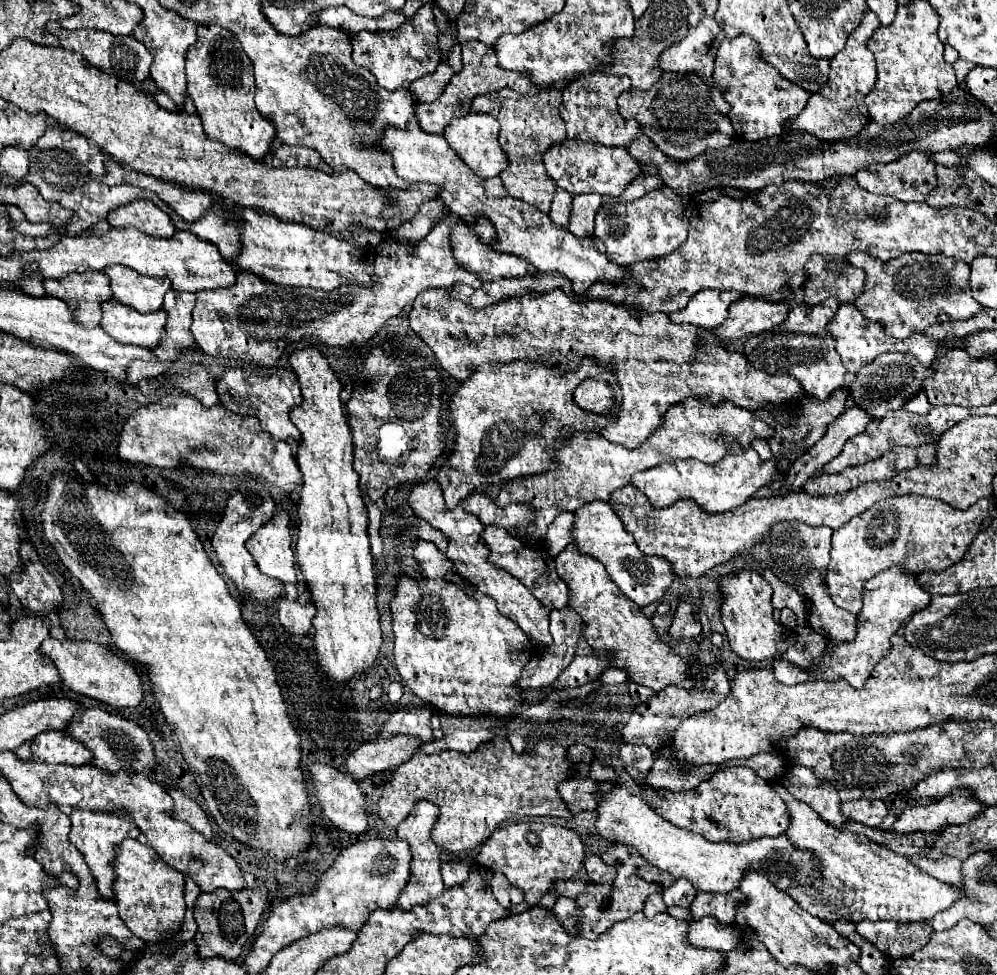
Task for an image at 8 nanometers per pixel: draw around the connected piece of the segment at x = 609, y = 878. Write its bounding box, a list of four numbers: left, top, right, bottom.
[584,855,616,885]

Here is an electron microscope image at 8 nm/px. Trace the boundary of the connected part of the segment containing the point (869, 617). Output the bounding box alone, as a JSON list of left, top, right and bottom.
[772,569,930,689]

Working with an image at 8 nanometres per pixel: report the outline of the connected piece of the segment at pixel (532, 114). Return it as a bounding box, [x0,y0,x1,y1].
[472,87,566,213]

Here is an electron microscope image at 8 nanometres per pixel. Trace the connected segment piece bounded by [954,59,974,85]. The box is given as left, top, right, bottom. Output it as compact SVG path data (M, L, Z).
M958 59L956 63L954 63L954 71L956 71L956 79L958 84L964 83L964 77L968 75L968 71L972 69L974 65L970 63L970 61L964 61L964 59Z

